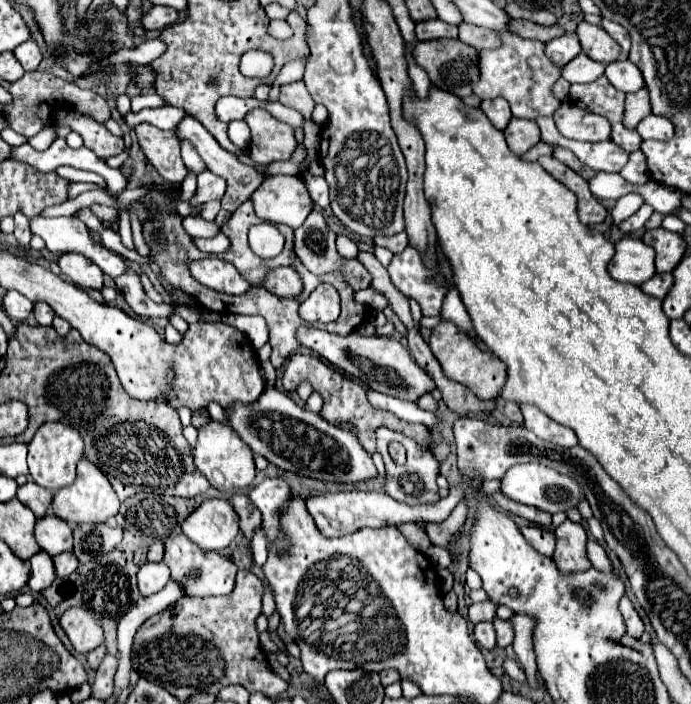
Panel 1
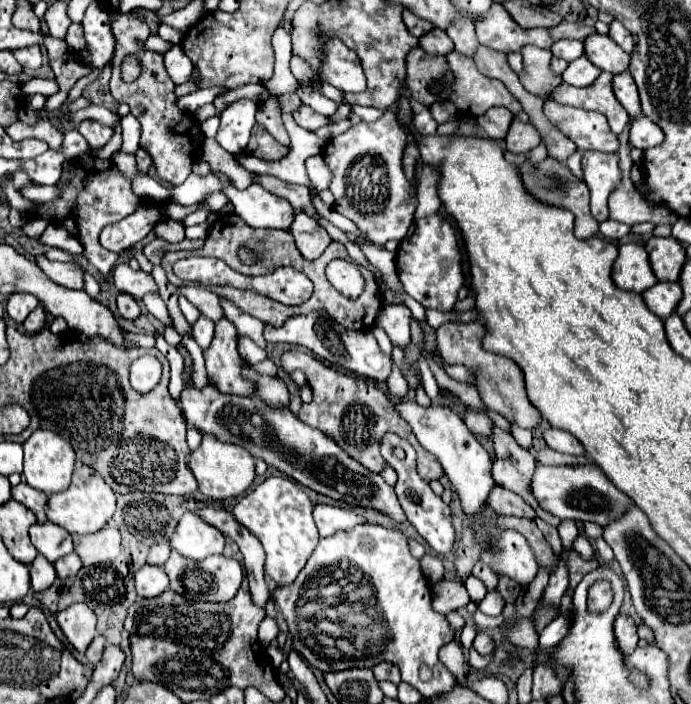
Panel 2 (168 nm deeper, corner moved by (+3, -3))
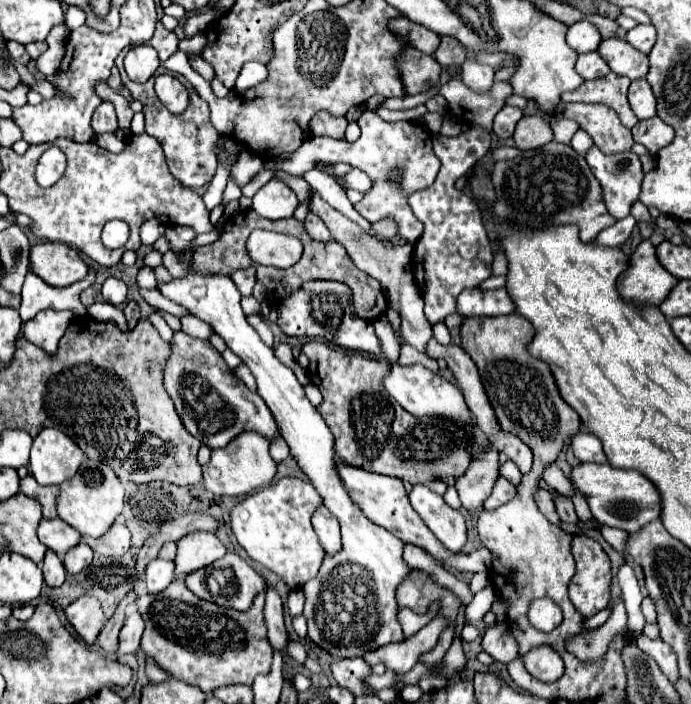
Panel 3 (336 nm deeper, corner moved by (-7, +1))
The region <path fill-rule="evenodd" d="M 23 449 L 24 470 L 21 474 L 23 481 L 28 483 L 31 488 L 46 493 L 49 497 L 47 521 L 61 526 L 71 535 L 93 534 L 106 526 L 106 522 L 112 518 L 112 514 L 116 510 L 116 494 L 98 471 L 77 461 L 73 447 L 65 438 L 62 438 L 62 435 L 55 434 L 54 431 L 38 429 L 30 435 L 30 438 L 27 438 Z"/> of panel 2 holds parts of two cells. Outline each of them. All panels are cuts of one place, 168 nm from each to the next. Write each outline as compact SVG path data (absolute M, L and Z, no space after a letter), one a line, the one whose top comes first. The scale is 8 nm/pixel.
M38 429L30 435L30 438L27 438L23 449L24 470L21 474L23 481L28 483L31 488L46 493L48 497L68 489L78 461L73 447L65 438L62 438L62 435L55 434L54 431Z
M77 462L67 490L49 496L47 521L61 526L71 535L93 534L102 530L116 510L116 494L94 468Z

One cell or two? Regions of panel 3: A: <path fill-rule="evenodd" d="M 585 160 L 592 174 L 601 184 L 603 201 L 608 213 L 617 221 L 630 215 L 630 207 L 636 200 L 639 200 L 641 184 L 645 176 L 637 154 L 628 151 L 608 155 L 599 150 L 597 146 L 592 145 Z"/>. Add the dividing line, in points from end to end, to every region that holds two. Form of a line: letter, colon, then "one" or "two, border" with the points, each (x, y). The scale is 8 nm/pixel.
A: one

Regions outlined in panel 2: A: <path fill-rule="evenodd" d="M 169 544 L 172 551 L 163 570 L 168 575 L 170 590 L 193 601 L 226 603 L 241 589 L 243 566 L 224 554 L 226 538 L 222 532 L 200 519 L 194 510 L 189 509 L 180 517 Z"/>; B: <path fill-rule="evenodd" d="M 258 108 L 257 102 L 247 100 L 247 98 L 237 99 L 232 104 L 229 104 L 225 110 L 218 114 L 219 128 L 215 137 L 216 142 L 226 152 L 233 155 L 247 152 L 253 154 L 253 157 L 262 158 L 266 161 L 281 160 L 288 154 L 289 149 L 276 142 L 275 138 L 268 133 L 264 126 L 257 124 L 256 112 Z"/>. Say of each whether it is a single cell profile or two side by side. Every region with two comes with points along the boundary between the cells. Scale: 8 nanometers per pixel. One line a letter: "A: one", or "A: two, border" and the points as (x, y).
A: two, border (172, 551), (174, 550), (194, 560), (200, 560), (210, 554), (223, 554)
B: two, border (257, 124), (250, 131), (246, 151)

